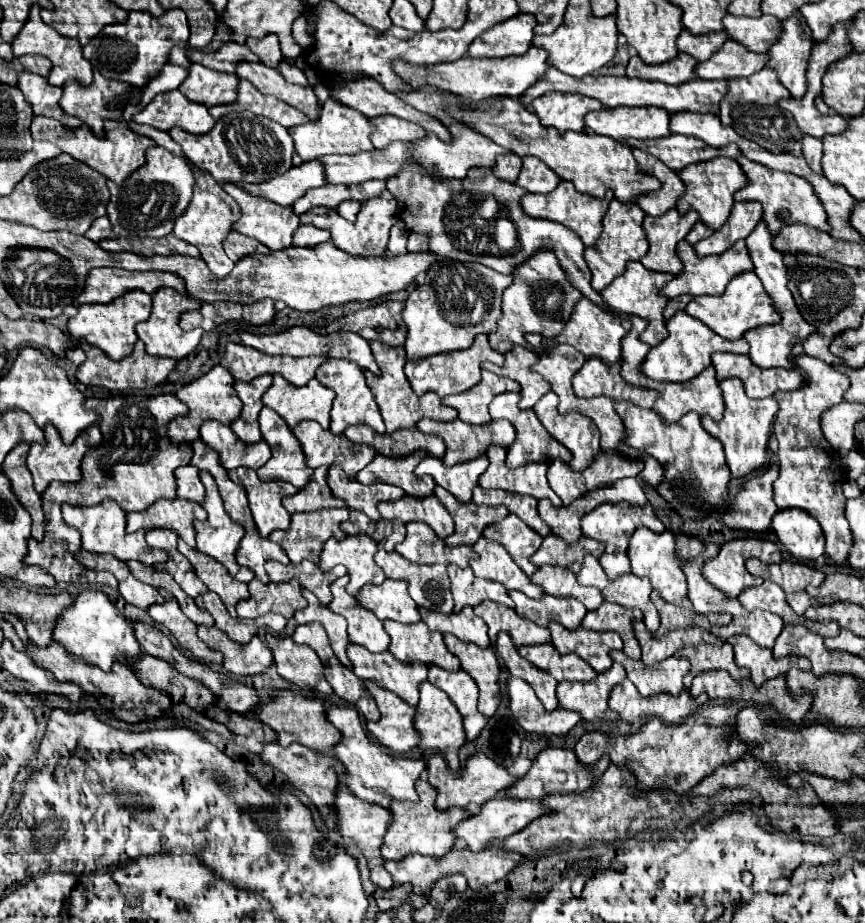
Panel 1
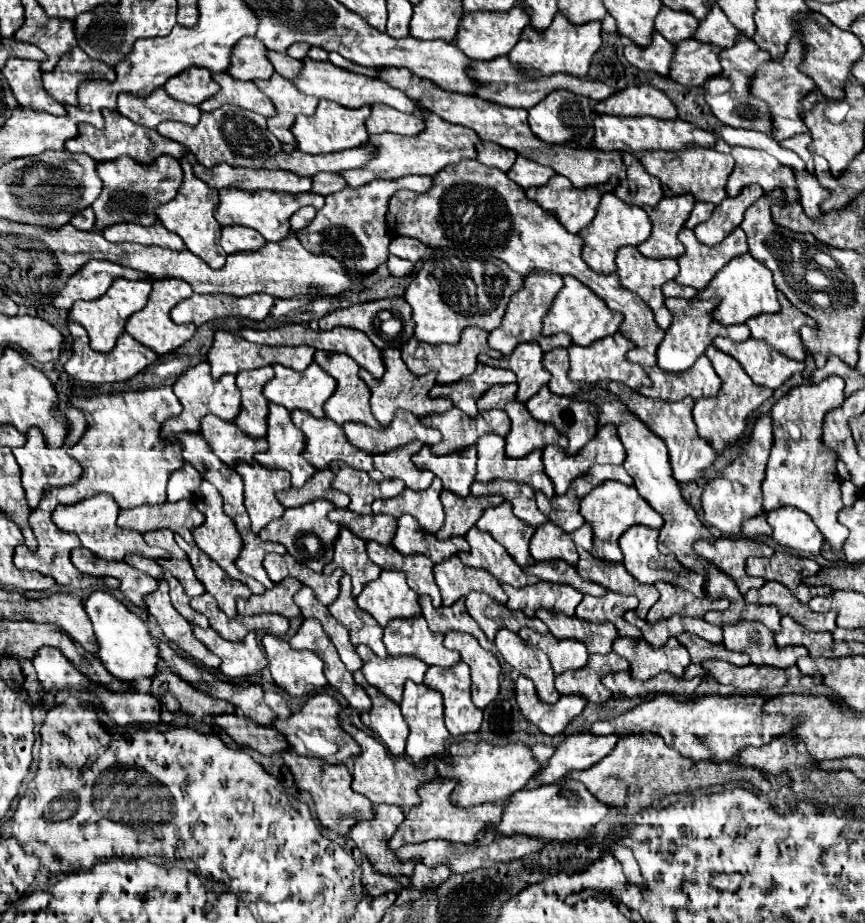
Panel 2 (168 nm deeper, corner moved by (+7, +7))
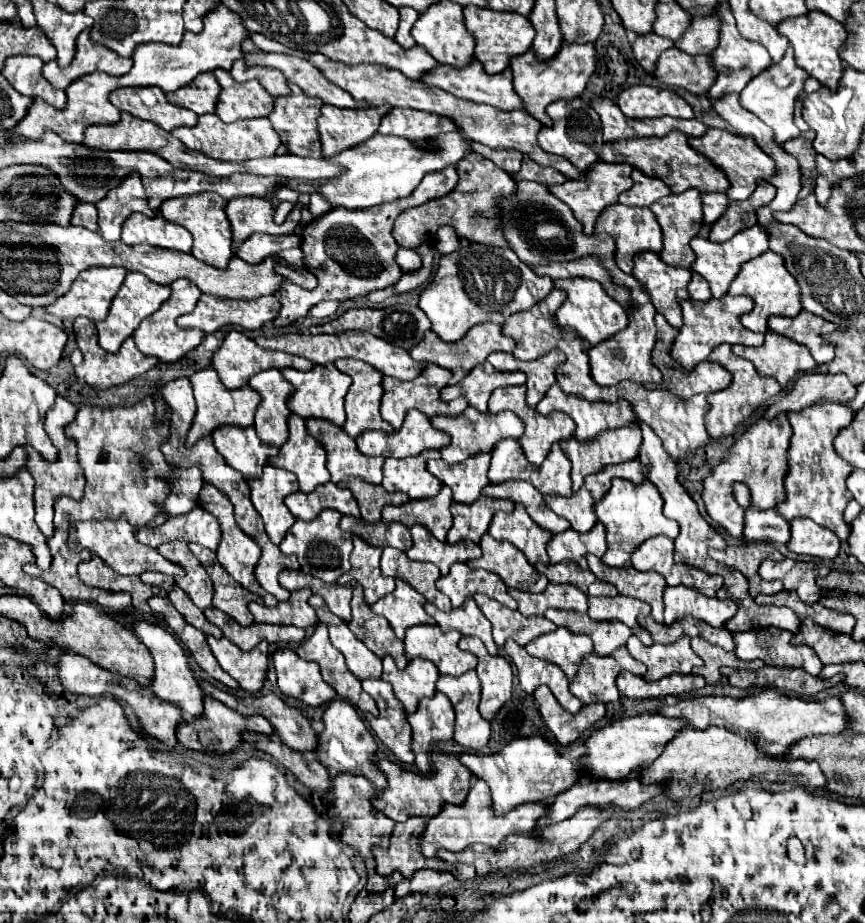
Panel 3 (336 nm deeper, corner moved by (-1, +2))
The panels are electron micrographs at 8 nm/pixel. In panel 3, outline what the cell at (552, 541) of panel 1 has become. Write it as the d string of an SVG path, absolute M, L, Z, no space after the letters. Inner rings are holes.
M566 530L560 534L554 534L554 538L548 544L548 556L552 564L558 562L576 562L580 566L586 566L586 546L580 540L580 534L574 530Z

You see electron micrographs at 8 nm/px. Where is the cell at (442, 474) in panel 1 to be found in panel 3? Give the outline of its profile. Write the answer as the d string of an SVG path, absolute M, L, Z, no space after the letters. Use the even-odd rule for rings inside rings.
M476 454L476 458L468 458L468 462L460 462L460 466L452 466L444 460L430 460L428 470L446 486L452 488L454 500L460 504L474 502L482 488L490 484L488 480L490 454Z

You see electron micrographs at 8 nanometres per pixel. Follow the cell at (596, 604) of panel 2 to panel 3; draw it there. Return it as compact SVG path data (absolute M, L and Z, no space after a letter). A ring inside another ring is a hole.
M590 596L588 598L588 616L592 616L594 620L618 620L624 622L634 636L640 638L642 644L652 646L652 636L648 634L648 630L644 630L638 622L636 616L640 612L650 612L650 606L642 600L636 598L628 598L628 596L614 596L614 598L598 598L598 596Z

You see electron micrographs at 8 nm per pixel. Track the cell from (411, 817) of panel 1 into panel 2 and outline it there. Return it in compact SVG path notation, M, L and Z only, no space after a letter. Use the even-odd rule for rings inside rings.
M430 781L420 785L418 795L422 799L420 805L412 807L406 811L404 823L400 823L400 829L392 835L392 841L388 841L390 849L400 849L406 843L424 843L430 839L446 839L450 843L472 843L476 835L484 829L488 823L498 823L502 817L502 805L492 803L492 805L474 805L472 809L462 809L450 803L450 791L454 789L456 781Z

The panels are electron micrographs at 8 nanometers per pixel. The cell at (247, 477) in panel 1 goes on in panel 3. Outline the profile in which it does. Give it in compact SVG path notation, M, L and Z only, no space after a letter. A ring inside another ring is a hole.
M264 466L262 478L248 482L252 490L252 504L258 514L264 518L266 534L274 544L280 544L286 530L296 522L292 512L284 506L284 498L292 492L298 492L296 476L288 470L276 466Z

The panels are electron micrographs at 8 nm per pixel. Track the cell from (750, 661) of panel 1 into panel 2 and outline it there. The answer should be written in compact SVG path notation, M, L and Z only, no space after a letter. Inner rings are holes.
M740 621L736 625L724 625L724 645L732 651L748 653L750 661L756 665L790 667L798 657L808 655L800 647L778 649L774 643L774 633L760 623Z

